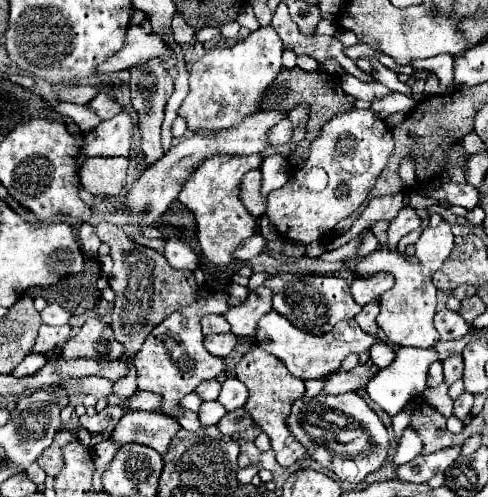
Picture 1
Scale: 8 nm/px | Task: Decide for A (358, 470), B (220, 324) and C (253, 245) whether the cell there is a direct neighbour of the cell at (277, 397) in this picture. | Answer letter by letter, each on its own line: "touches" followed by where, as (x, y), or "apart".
A: touches (291, 432)
B: apart
C: apart

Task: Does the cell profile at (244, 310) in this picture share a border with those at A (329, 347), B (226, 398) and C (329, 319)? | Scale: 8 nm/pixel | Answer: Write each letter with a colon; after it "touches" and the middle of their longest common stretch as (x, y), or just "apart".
A: touches (260, 321)
B: apart
C: touches (271, 293)

